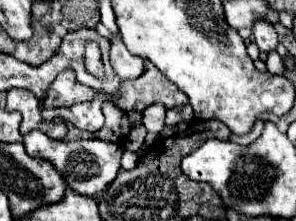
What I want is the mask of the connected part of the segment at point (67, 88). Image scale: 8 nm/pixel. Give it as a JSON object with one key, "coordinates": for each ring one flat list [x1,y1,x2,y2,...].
{"coordinates":[[65,69,55,77,55,81,49,85,43,107,45,109,59,109,59,107,71,107,75,103,83,103,97,97,95,89,83,85,77,81,73,69]]}

